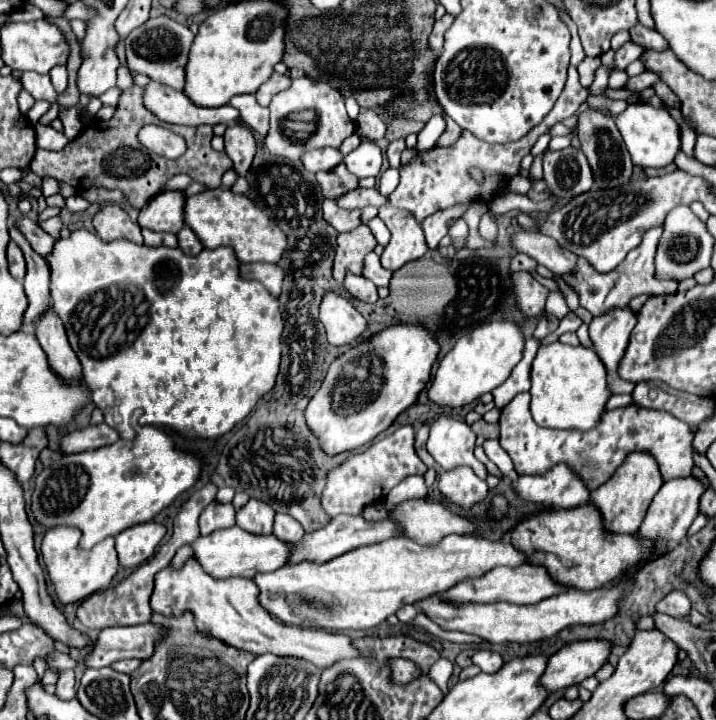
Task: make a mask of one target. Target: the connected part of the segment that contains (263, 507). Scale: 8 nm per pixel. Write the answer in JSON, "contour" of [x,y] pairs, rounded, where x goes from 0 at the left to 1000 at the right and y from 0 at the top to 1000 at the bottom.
{"contour":[[[349,693],[330,713],[330,729],[355,743],[380,740],[380,724],[383,724],[380,704],[374,704],[374,699],[363,699],[363,693]]]}

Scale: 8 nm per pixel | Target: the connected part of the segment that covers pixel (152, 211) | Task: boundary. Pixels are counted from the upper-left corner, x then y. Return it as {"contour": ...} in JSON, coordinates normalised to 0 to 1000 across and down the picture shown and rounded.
{"contour":[[[226,265],[196,290],[193,313],[198,318],[249,324],[257,313],[257,276],[254,265]]]}

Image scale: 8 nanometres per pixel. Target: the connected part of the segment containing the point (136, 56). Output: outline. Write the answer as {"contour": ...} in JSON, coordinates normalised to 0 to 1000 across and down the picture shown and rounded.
{"contour":[[[229,21],[218,26],[207,26],[207,32],[196,35],[190,43],[184,43],[173,54],[179,96],[187,101],[207,104],[212,113],[221,113],[240,124],[254,126],[257,124],[257,90],[263,85],[263,71],[265,71],[268,57],[271,57],[271,49],[265,46],[260,35],[251,35],[243,26],[229,24]]]}

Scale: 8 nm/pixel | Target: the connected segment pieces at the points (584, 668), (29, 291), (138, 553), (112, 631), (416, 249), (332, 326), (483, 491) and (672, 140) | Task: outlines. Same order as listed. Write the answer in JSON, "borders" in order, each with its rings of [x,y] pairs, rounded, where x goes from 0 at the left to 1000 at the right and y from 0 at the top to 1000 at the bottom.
{"borders":[[[[846,888],[799,890],[768,913],[754,949],[768,960],[810,951],[849,918],[852,904],[855,893]]],[[[22,315],[14,318],[14,329],[17,335],[25,338],[39,365],[39,376],[34,385],[34,404],[39,413],[39,429],[34,435],[34,457],[39,457],[70,426],[70,399],[67,399],[70,376],[67,376],[64,360],[50,354],[50,349],[45,349],[39,335],[31,329],[28,321],[22,321]]],[[[215,724],[187,729],[176,738],[170,738],[168,743],[162,743],[159,760],[165,768],[168,788],[187,790],[187,788],[198,785],[201,779],[207,779],[215,771],[218,760],[229,743],[232,743],[232,735]]],[[[209,865],[190,871],[148,871],[137,879],[128,904],[117,913],[117,924],[140,929],[168,915],[207,915],[226,882],[229,874]]],[[[539,282],[528,290],[528,301],[539,310],[547,326],[545,338],[536,343],[536,351],[531,357],[536,374],[553,376],[564,365],[587,360],[598,351],[592,321],[575,296],[559,293]]],[[[464,404],[453,407],[444,443],[455,457],[458,476],[464,479],[486,479],[511,460],[511,443],[486,415]]],[[[634,649],[628,654],[617,654],[612,660],[612,679],[626,699],[648,710],[654,710],[662,699],[670,699],[682,688],[679,668],[665,663],[665,657],[654,649]]],[[[877,146],[866,160],[860,160],[860,174],[869,185],[874,207],[883,215],[885,229],[894,232],[930,232],[941,224],[950,210],[950,182],[944,168],[927,151],[913,151],[911,146]]]]}

